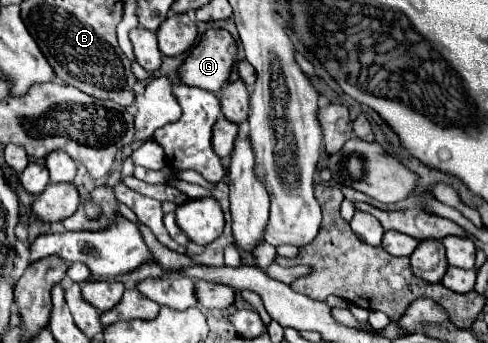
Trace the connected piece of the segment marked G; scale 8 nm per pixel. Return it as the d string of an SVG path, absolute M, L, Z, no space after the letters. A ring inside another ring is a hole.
M209 28L179 68L179 76L187 86L197 86L217 94L227 84L235 58L235 38L227 30Z

